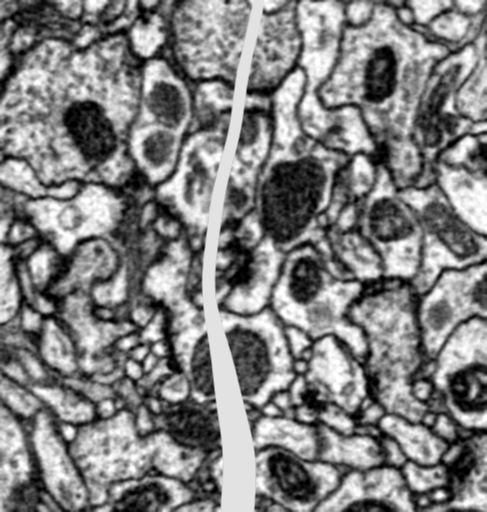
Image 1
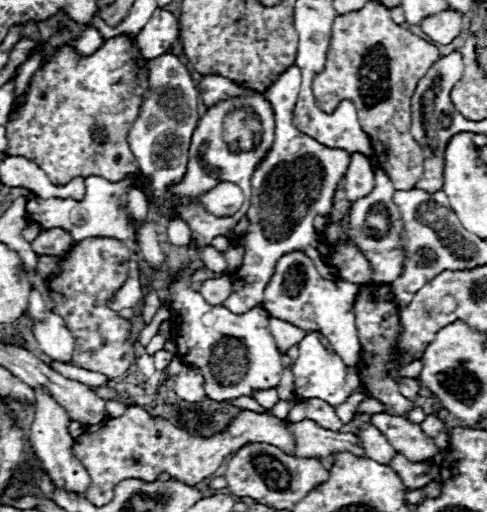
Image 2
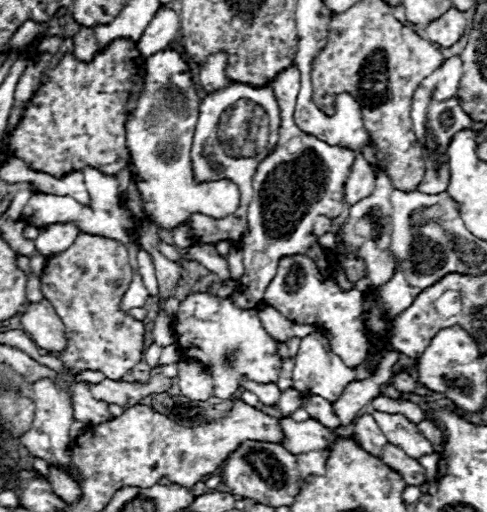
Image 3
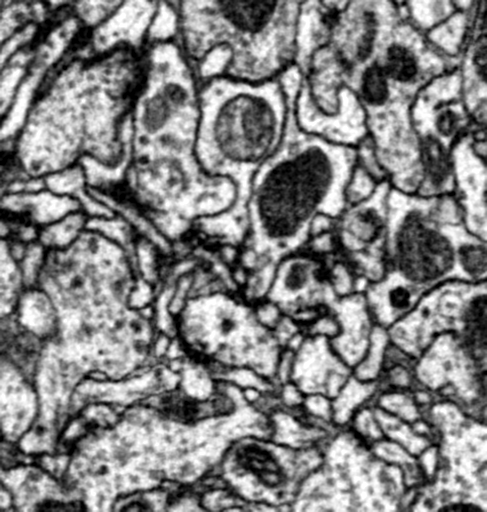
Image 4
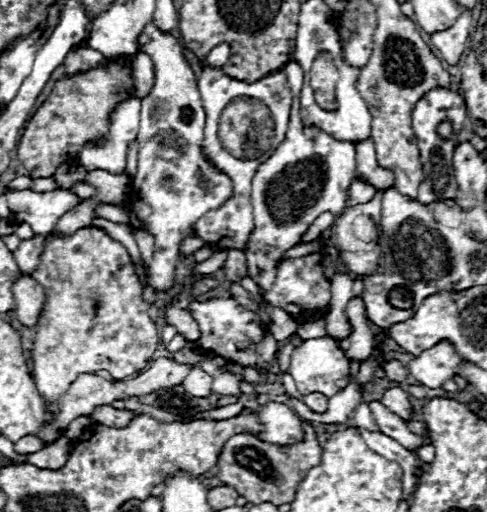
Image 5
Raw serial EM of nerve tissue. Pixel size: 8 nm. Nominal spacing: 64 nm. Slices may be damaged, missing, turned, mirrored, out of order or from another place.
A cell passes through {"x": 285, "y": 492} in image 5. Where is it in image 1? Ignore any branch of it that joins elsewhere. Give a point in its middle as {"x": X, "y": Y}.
{"x": 300, "y": 487}

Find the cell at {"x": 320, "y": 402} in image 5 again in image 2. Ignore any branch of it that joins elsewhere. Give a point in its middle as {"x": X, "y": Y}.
{"x": 318, "y": 411}

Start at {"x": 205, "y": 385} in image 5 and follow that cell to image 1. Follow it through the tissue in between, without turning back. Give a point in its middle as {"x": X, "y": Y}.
{"x": 174, "y": 389}

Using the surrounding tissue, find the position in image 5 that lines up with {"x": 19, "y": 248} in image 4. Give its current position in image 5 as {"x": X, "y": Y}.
{"x": 19, "y": 248}

